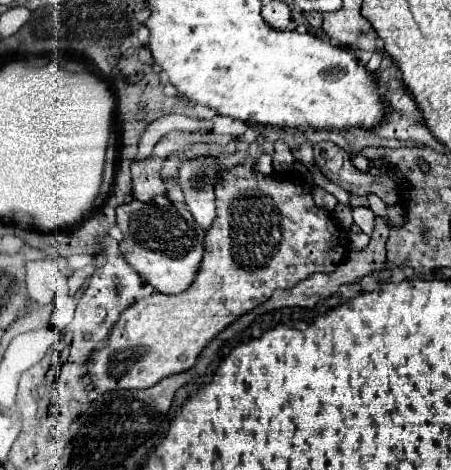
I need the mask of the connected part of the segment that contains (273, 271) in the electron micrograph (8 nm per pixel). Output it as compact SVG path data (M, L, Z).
M245 161L223 171L223 183L215 189L217 221L205 233L205 255L189 289L179 295L155 293L133 303L121 313L107 337L107 343L91 353L89 361L85 363L85 371L93 391L107 393L121 389L147 389L169 375L191 369L207 341L211 343L241 315L265 303L275 289L291 289L317 271L331 273L345 259L347 233L341 235L329 213L313 205L311 189L301 181L297 183L297 179L289 175L285 181L281 177L255 175L251 171L253 163L255 161Z

